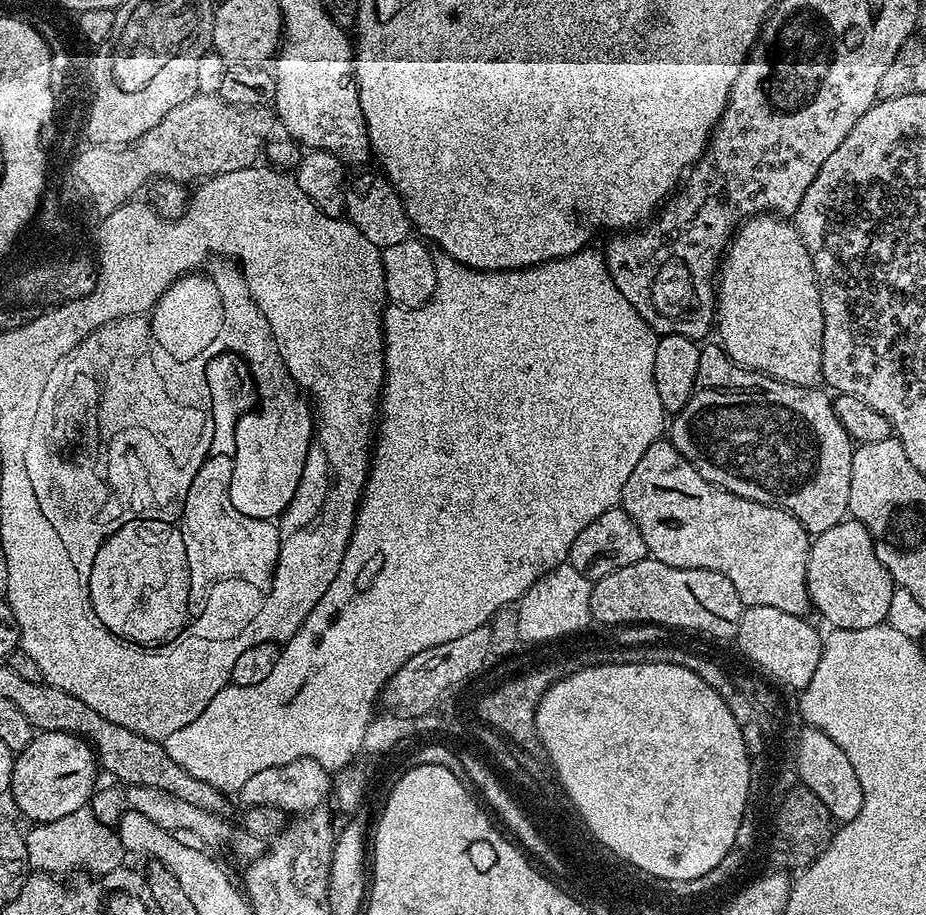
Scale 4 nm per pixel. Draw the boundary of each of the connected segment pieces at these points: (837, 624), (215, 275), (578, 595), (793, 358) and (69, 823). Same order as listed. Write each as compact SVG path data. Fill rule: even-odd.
M845 519L843 524L819 533L811 541L808 550L808 598L811 607L815 611L817 608L829 620L832 628L862 630L866 626L885 623L893 591L892 575L876 557L876 545L872 543L872 535L866 530L866 526L860 524L860 521Z
M204 252L192 268L184 268L176 272L176 276L168 281L161 297L157 297L144 308L133 314L135 320L148 320L152 324L152 316L156 316L156 308L164 304L164 296L180 284L180 280L208 280L212 288L216 288L216 304L220 304L220 324L216 324L216 336L200 348L200 356L196 356L196 364L202 371L216 356L235 354L244 361L250 376L296 376L292 372L292 364L288 364L288 352L284 352L284 344L280 344L280 336L276 336L276 328L272 328L272 319L264 312L264 304L260 304L258 290L254 290L252 275L248 272L248 264L236 256L236 252Z
M567 562L535 580L515 605L519 639L524 642L529 640L532 646L544 646L549 642L559 641L556 640L559 636L582 631L592 620L590 614L592 586L593 581L578 574L578 570L574 570Z
M761 214L744 221L736 230L727 252L724 253L718 269L716 282L716 318L714 332L718 337L718 343L724 352L742 368L748 368L754 374L761 377L778 380L782 384L793 384L795 388L814 388L823 381L822 374L822 334L824 333L824 319L822 318L822 302L820 301L820 287L816 281L816 271L812 265L810 254L802 242L800 232L791 219L780 214Z
M90 806L74 810L54 822L36 824L25 835L29 867L49 875L62 876L72 870L88 870L101 876L123 867L126 851L118 832L97 818ZM94 872L94 873L92 873Z

